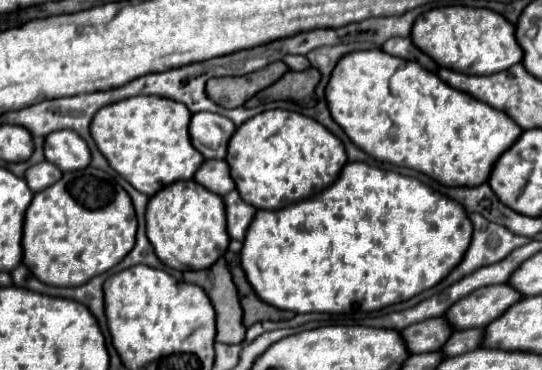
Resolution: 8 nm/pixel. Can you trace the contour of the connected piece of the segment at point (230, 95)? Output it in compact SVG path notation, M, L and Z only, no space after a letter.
M273 62L267 68L251 72L251 76L219 76L207 82L207 96L223 108L239 108L251 96L275 84L285 72L287 64Z

